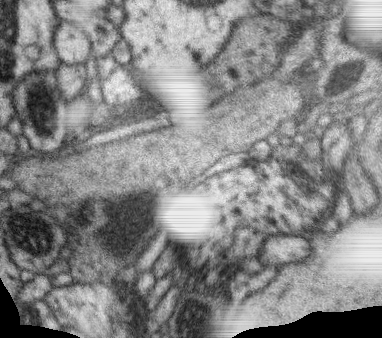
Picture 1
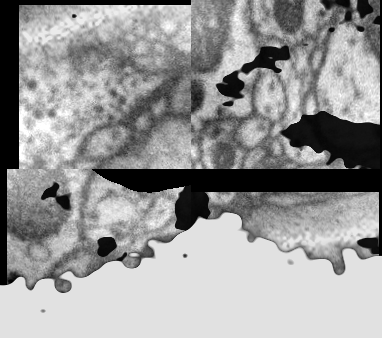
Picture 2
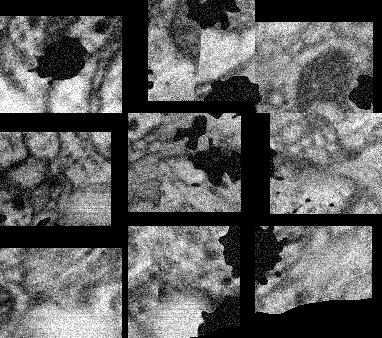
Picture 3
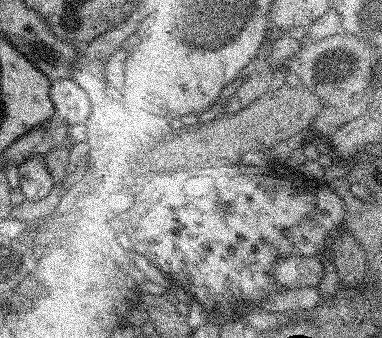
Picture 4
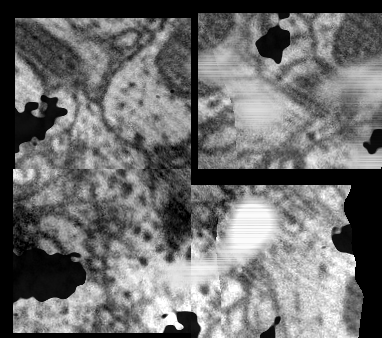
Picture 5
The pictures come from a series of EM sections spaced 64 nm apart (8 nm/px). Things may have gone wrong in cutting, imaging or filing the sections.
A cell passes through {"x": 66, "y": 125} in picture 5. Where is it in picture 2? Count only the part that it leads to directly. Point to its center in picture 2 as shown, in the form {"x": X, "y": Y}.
{"x": 270, "y": 100}

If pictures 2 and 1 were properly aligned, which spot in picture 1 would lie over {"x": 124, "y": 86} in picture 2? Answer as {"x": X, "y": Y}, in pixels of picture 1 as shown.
{"x": 304, "y": 198}

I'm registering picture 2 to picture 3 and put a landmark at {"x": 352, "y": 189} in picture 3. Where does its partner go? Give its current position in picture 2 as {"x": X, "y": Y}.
{"x": 170, "y": 86}

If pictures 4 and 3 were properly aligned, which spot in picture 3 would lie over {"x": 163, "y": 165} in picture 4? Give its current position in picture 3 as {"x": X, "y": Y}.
{"x": 146, "y": 184}

